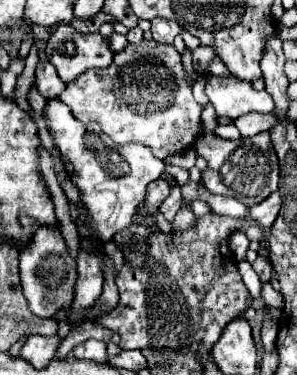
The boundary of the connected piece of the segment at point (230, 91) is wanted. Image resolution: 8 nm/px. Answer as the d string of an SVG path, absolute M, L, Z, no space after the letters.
M206 75L206 95L220 117L236 119L248 111L272 113L274 101L263 91L256 91L250 81L242 81L234 75Z

